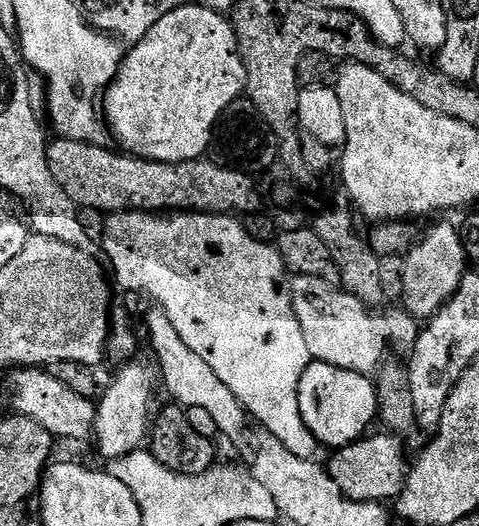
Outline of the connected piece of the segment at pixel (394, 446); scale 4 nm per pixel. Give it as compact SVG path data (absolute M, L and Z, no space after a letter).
M381 431L373 437L367 435L360 441L353 441L337 450L328 464L330 478L337 483L340 491L353 501L393 502L402 493L408 476L408 461L402 454L403 442L389 432Z

